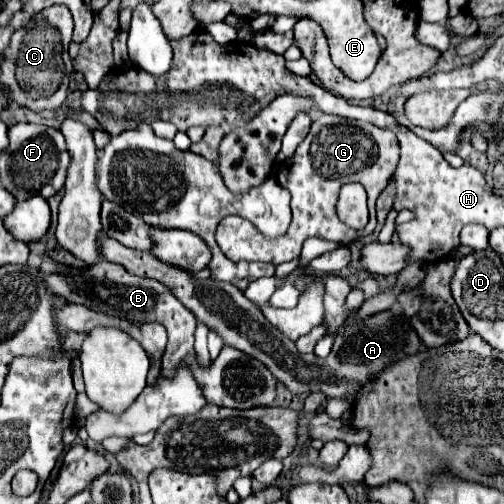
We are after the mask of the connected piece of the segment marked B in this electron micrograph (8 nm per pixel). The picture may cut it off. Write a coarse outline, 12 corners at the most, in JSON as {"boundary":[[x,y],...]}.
{"boundary":[[43,258],[49,290],[133,322],[159,322],[163,372],[193,358],[197,320],[157,280],[99,260]]}

